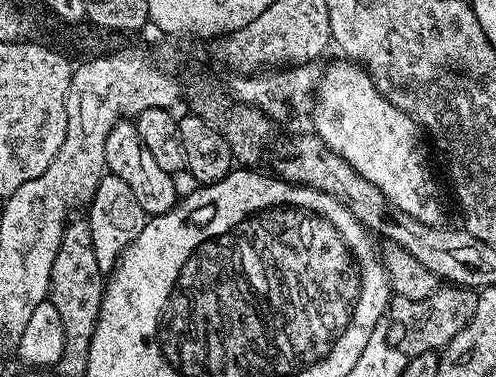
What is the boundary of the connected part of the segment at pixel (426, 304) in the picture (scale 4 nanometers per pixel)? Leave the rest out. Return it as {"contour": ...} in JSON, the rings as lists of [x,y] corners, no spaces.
{"contour":[[[439,286],[435,292],[429,294],[424,300],[403,300],[401,306],[391,316],[391,328],[386,329],[387,339],[394,344],[397,350],[401,350],[408,358],[426,352],[439,352],[449,341],[463,329],[473,318],[473,310],[477,310],[477,295],[472,289],[462,286]]]}

